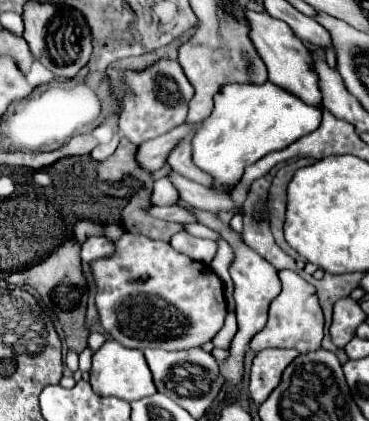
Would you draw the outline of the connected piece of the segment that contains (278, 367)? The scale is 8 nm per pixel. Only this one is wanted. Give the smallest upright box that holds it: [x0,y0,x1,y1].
[250,349,298,405]

